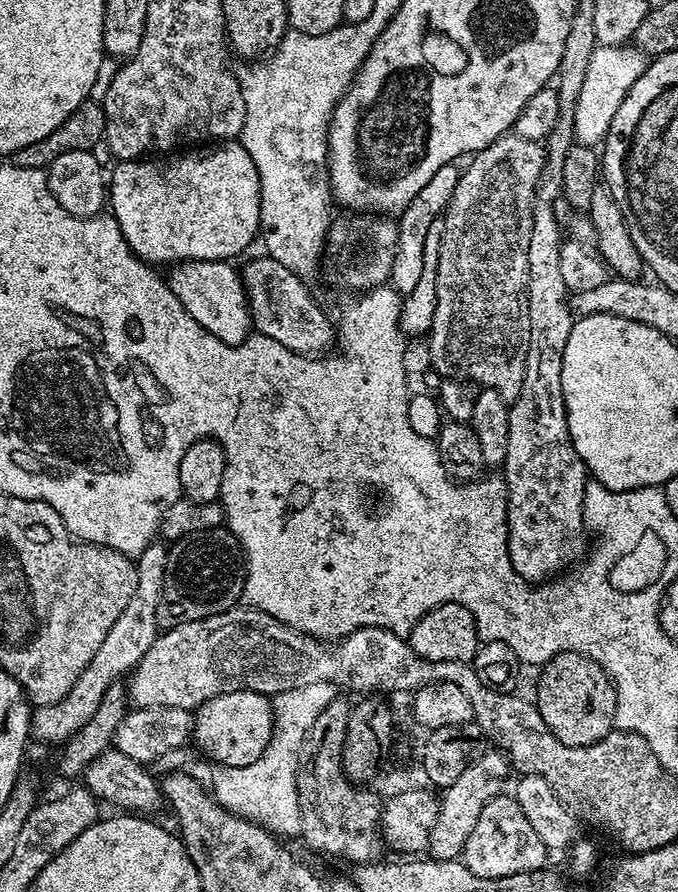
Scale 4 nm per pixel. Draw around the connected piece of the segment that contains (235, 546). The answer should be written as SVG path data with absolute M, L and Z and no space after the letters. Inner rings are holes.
M217 526L206 532L183 537L171 545L170 552L172 557L167 569L170 588L180 595L191 619L203 620L205 616L226 612L241 603L245 582L245 553L235 534L227 527Z

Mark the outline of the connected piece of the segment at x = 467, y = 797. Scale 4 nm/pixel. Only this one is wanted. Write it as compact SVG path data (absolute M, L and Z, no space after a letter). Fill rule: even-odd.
M493 750L489 756L473 759L466 770L458 777L456 784L443 789L439 797L439 812L432 827L427 829L427 855L432 855L436 860L452 860L463 857L466 838L470 836L470 830L474 828L474 822L478 820L478 814L482 806L490 798L503 796L509 791L508 772L510 764L499 751Z

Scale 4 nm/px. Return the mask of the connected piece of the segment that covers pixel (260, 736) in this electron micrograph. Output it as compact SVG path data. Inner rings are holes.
M241 690L238 692L223 692L222 694L218 694L217 696L210 697L208 700L204 701L195 709L194 714L196 714L194 719L190 724L190 736L191 739L196 739L196 744L201 748L202 751L205 752L206 755L209 756L212 760L217 760L218 765L220 766L233 766L233 765L243 765L247 764L248 761L251 761L253 758L261 756L264 754L264 747L267 745L268 741L272 736L273 731L273 705L270 703L269 697L267 695L259 696L256 692L248 692L249 690Z

